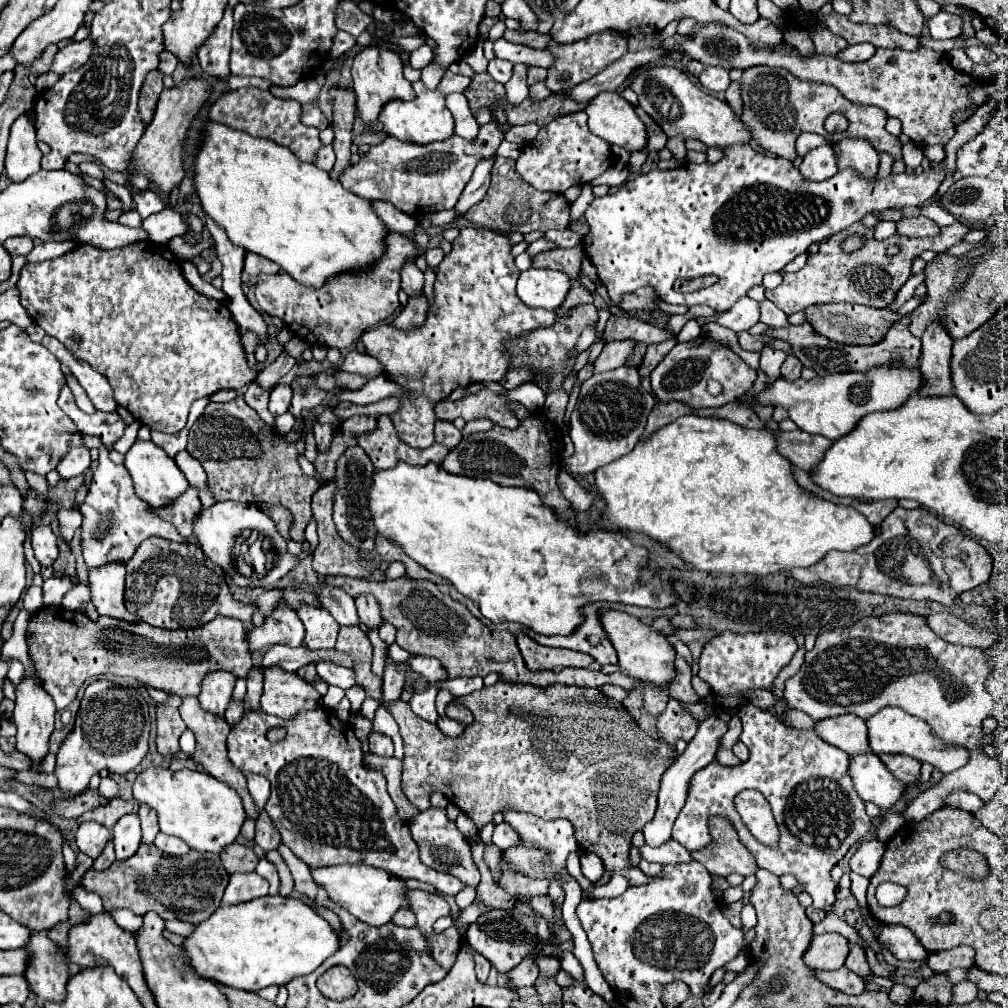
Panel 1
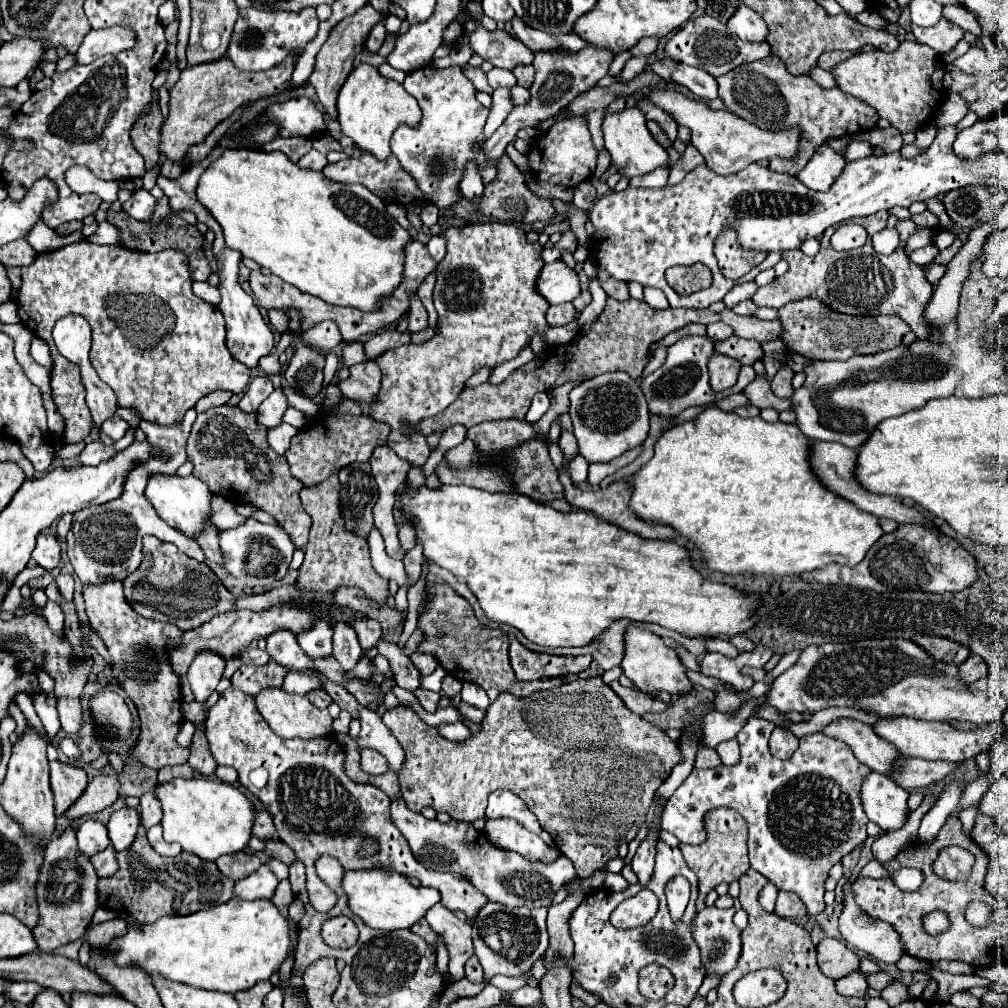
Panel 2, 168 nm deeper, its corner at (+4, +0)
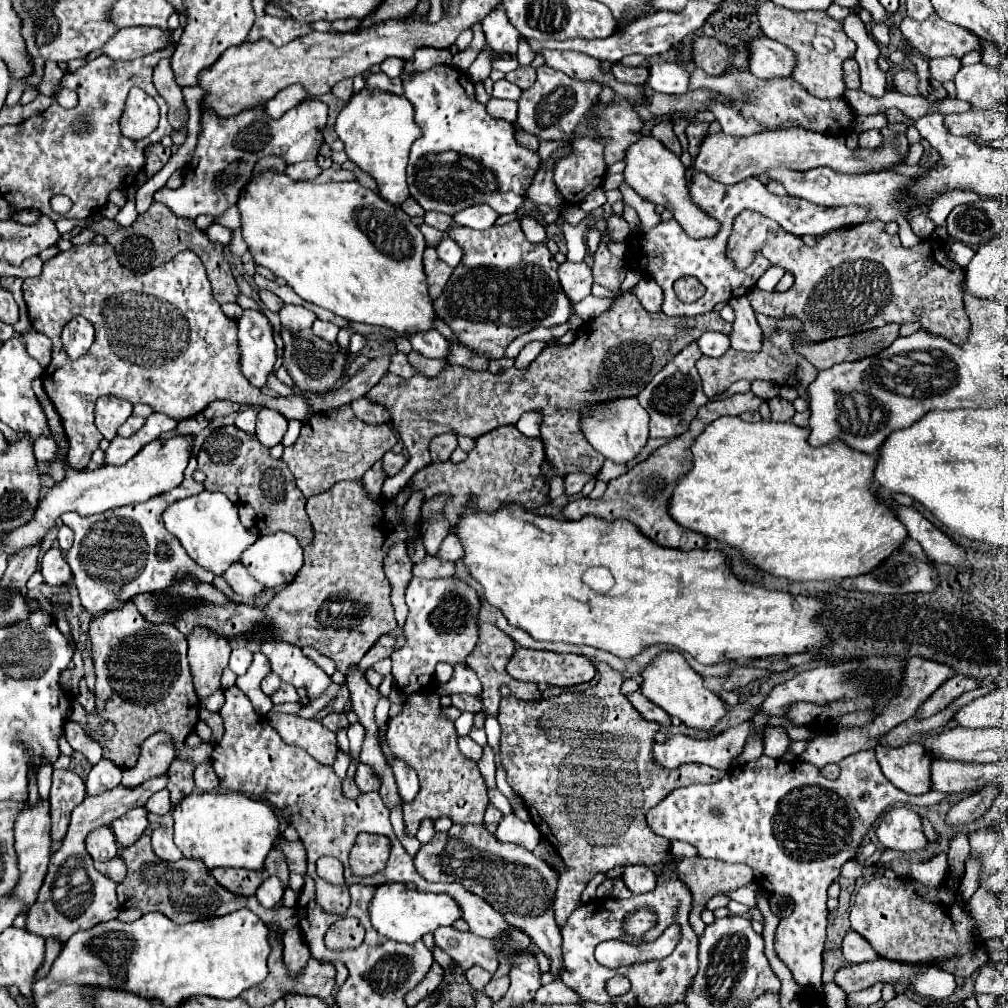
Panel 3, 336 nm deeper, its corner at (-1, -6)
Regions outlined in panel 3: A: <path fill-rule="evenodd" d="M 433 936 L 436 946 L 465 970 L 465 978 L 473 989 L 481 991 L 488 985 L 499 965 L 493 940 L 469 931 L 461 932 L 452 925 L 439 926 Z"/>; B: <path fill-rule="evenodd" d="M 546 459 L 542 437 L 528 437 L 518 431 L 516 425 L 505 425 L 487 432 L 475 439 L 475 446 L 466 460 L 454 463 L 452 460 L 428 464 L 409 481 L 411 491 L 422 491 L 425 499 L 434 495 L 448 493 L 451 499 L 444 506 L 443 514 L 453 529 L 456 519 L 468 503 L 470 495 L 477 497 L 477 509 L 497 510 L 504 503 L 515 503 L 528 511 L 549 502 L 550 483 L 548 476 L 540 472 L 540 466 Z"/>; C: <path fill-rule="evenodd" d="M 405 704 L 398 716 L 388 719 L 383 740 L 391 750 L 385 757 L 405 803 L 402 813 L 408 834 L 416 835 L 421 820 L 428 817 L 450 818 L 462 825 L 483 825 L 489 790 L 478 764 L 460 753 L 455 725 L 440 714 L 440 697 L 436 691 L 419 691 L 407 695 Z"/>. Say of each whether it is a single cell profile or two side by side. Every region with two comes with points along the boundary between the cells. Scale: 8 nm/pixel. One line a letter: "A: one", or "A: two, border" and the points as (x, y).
A: two, border (465, 970), (472, 965), (480, 965), (492, 973)
B: one
C: two, border (390, 754), (401, 758), (415, 772), (418, 778), (418, 791), (410, 801), (404, 802)

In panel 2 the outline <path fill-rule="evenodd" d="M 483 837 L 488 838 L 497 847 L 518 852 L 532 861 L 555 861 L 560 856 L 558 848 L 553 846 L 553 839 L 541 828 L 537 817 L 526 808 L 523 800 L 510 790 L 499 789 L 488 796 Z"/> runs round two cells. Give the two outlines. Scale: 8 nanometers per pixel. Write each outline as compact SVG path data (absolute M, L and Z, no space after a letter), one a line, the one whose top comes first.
M499 789L493 791L493 793L488 796L486 818L495 819L501 817L509 817L517 820L517 822L529 830L529 832L540 836L547 845L554 845L551 836L539 825L537 817L526 808L523 800L520 800L516 794L510 792L510 790Z
M509 817L501 818L486 818L483 837L486 837L497 847L504 848L505 850L515 851L526 857L529 860L542 860L542 861L555 861L560 856L557 847L547 845L544 840L537 834L532 834L529 830L521 826L517 820Z

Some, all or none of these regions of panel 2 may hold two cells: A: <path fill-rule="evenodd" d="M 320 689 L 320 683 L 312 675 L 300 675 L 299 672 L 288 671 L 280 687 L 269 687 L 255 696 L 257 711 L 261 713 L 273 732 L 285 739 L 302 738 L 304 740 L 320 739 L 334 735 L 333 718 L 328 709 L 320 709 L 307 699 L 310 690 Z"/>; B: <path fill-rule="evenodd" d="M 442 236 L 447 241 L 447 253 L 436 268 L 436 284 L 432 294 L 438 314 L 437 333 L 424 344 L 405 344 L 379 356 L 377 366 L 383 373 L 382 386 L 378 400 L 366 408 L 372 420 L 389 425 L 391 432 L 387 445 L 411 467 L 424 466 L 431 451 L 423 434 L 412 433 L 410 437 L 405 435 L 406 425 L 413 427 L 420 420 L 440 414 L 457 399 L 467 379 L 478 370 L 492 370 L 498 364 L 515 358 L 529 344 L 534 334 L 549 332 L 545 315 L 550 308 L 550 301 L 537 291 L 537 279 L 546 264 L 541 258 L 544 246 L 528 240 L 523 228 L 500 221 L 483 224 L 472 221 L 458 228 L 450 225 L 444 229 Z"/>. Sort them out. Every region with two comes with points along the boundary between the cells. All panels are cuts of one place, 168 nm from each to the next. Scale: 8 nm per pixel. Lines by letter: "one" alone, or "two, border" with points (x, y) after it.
A: two, border (280, 686), (288, 694), (305, 696)
B: one

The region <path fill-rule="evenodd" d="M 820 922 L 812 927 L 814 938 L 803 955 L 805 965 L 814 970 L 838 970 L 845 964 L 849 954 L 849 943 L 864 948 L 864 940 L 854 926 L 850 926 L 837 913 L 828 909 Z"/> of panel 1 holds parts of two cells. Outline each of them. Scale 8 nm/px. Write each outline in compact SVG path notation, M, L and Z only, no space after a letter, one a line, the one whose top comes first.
M828 909L826 915L820 922L817 922L812 927L814 935L821 935L823 933L839 933L848 941L853 942L864 948L864 940L859 936L858 931L854 926L850 926L848 922L845 922L843 918L837 916L837 913Z
M839 933L814 935L803 955L803 961L810 969L838 970L845 964L849 943L850 941Z

